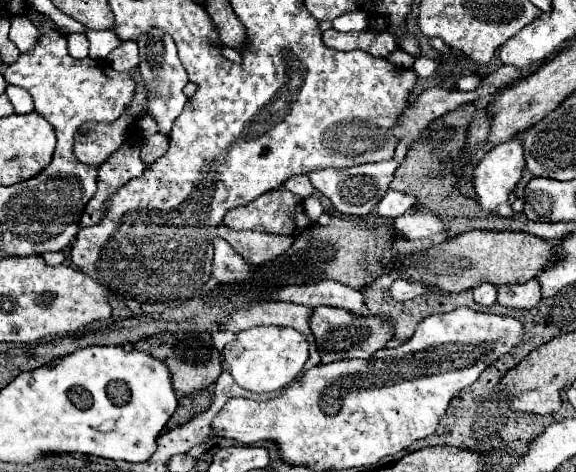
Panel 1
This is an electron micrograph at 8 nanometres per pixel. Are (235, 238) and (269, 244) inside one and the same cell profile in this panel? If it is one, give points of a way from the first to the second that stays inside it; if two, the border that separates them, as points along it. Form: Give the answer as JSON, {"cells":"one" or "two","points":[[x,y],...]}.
{"cells":"one","points":[[252,240]]}

